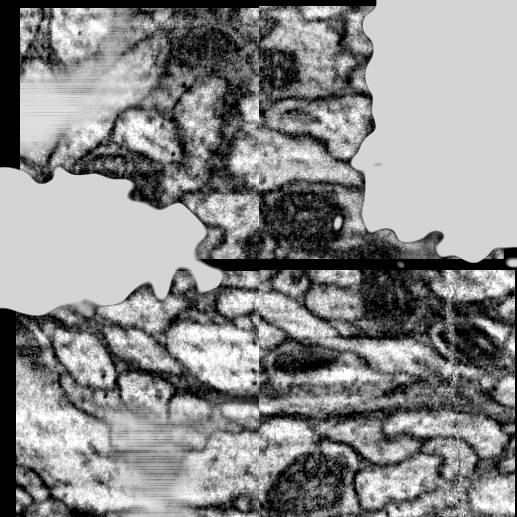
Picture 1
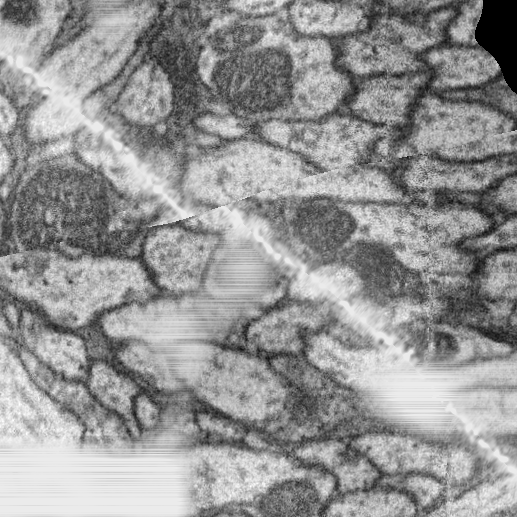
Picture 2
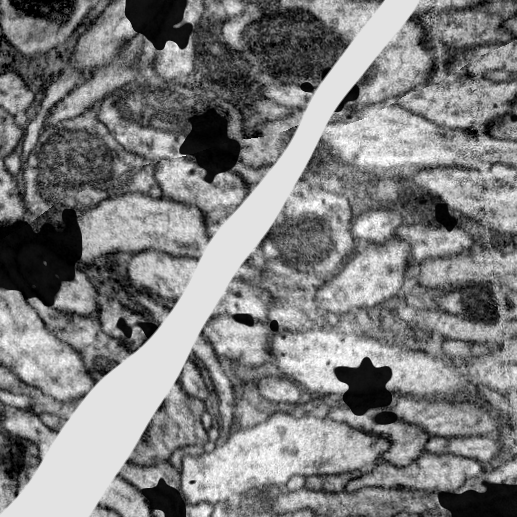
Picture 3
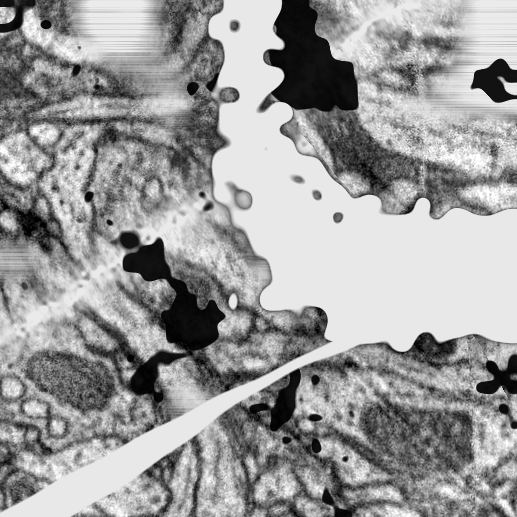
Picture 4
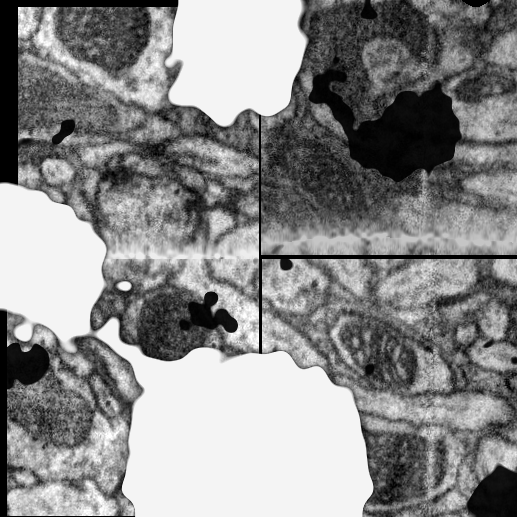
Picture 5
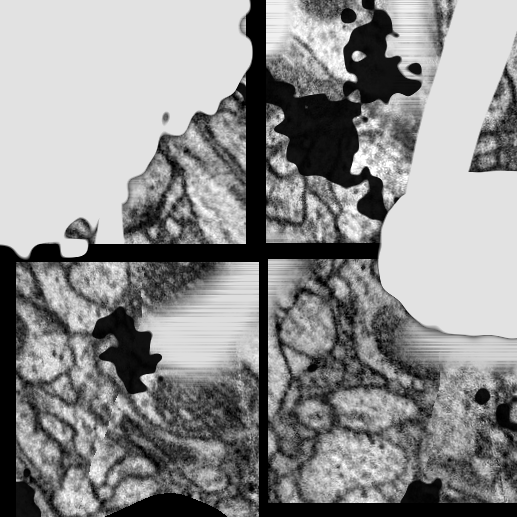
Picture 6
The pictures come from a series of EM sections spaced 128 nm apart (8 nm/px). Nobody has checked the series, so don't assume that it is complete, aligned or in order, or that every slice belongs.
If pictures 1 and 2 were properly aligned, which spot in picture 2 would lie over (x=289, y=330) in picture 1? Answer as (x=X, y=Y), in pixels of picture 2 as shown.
(x=286, y=346)

